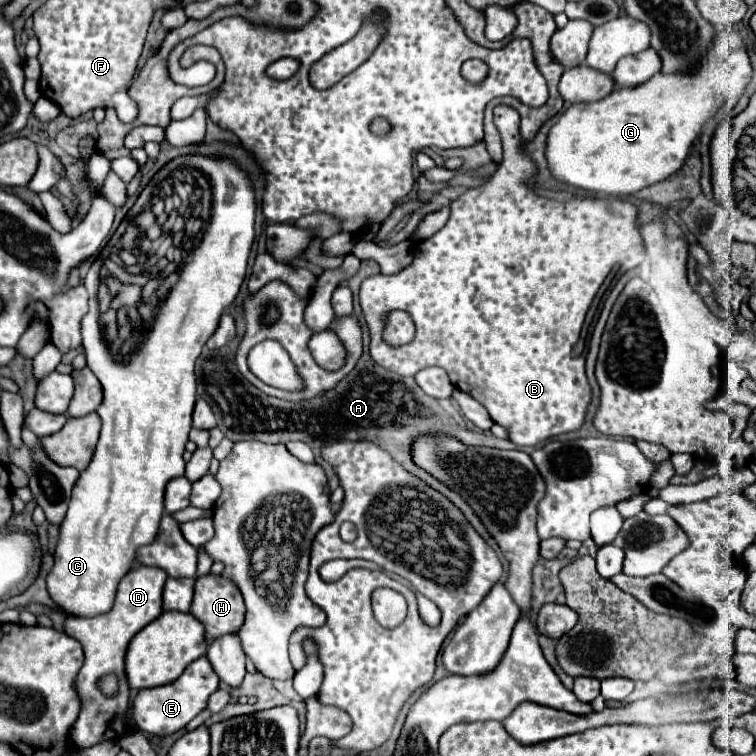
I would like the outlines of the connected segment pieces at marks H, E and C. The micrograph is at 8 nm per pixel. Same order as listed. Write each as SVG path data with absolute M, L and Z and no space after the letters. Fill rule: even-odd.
M206 574L206 576L196 578L190 614L196 616L198 620L202 620L202 624L206 626L208 642L212 642L214 638L226 634L226 632L238 632L242 626L242 620L244 620L244 610L246 608L244 608L242 594L232 580L218 576L218 574Z
M202 656L194 662L190 662L188 668L184 670L184 674L178 680L170 682L168 686L156 686L156 688L142 690L134 698L134 704L128 712L128 716L134 718L134 724L142 732L158 734L158 736L174 734L174 732L182 730L194 716L198 716L208 706L208 698L210 698L210 694L214 694L218 690L218 684L220 684L220 678L216 676L208 658Z
M179 156L166 164L154 180L145 186L136 200L134 208L128 212L124 222L116 232L126 232L130 226L130 218L140 216L150 196L150 186L172 186L172 192L180 198L180 218L182 226L186 224L202 224L202 244L190 252L190 260L186 260L186 268L182 268L182 280L178 280L178 288L166 296L166 304L158 308L158 320L154 320L154 328L146 338L142 348L134 348L132 354L124 358L114 358L110 348L102 344L102 326L98 312L98 288L102 260L96 259L92 268L84 278L84 286L90 294L90 314L84 316L82 326L82 346L86 350L88 368L96 374L104 388L104 402L96 410L102 420L100 440L94 454L94 460L86 470L80 472L78 482L72 488L70 506L66 518L60 524L58 546L54 552L54 566L46 576L46 588L50 598L58 608L66 612L66 616L98 616L108 612L114 606L116 588L122 576L132 568L138 546L150 544L158 532L160 518L164 514L164 488L172 478L184 476L184 446L188 442L188 432L192 428L192 410L196 402L196 376L194 362L200 356L206 340L218 328L218 320L222 312L236 298L240 284L246 274L248 254L254 242L254 192L248 176L230 160L212 160L204 156ZM186 167L188 172L173 172L175 168Z

